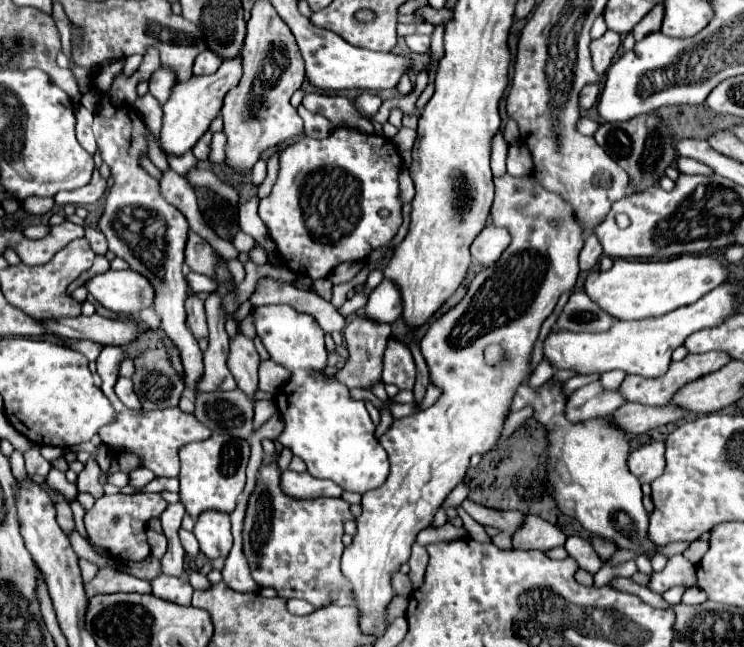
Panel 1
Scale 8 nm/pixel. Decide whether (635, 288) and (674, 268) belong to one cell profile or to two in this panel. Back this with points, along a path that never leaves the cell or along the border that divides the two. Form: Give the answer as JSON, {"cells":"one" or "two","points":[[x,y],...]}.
{"cells":"one","points":[[656,284]]}

